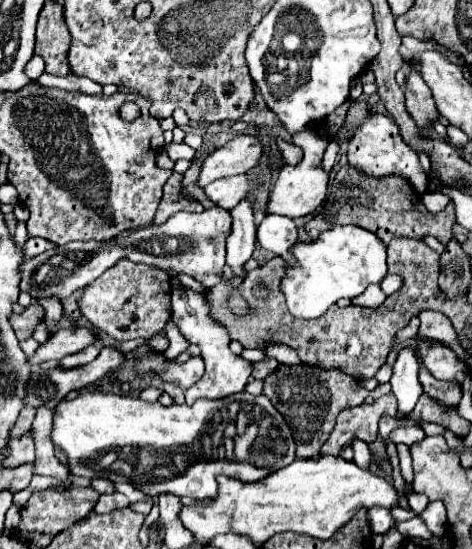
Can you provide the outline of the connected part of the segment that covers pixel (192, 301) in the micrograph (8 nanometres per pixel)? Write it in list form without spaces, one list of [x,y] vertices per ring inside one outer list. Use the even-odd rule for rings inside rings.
[[[172,287],[172,321],[186,337],[188,343],[200,347],[200,355],[206,363],[204,377],[184,391],[186,405],[192,405],[196,399],[224,399],[228,395],[244,391],[248,379],[252,377],[254,365],[230,351],[230,333],[222,323],[210,315],[208,291],[194,291],[190,287]]]

